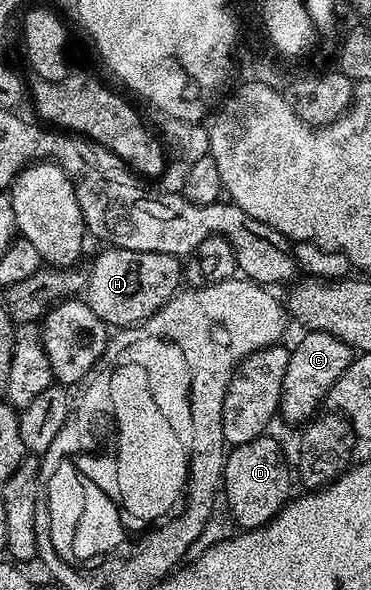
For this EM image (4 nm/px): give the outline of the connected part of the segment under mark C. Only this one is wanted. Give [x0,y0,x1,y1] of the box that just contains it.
[279,331,355,426]

